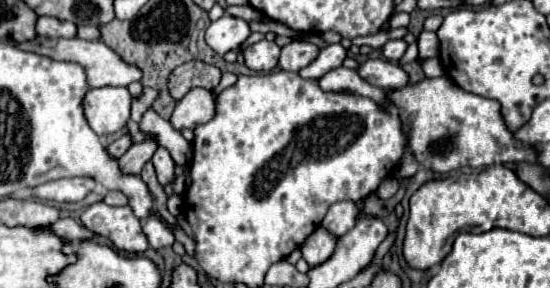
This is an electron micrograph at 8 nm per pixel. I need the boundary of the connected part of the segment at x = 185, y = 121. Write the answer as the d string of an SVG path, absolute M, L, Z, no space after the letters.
M197 87L195 91L189 91L181 101L177 101L173 113L171 113L171 125L173 129L195 129L197 125L207 123L215 115L215 97L211 91L203 91Z

